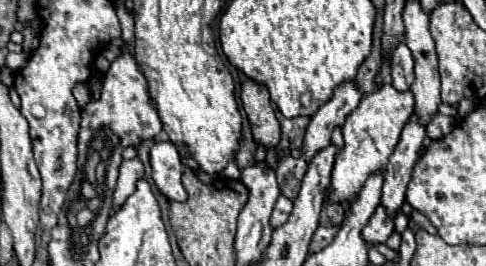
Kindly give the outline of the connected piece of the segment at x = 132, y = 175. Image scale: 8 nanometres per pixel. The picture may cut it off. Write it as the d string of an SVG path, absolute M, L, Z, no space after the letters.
M124 160L120 166L120 176L118 176L118 184L114 190L114 202L112 202L112 212L118 210L118 206L122 206L122 202L126 202L126 198L136 190L136 182L144 178L144 168L142 162L136 160Z

